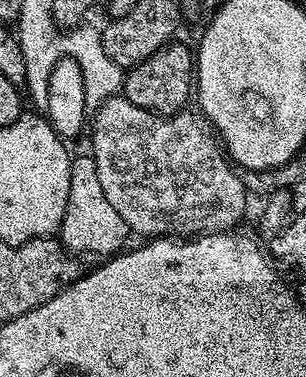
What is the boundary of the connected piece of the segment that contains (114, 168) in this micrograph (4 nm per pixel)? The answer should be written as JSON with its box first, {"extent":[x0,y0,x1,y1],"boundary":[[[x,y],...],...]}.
{"extent":[91,95,249,239],"boundary":[[[116,95],[110,97],[108,101],[104,101],[99,106],[95,117],[95,134],[91,137],[91,149],[97,167],[97,177],[101,179],[101,191],[105,191],[105,199],[109,199],[109,203],[113,203],[117,215],[121,215],[121,219],[125,219],[128,230],[139,233],[148,233],[146,236],[151,239],[194,239],[200,235],[208,233],[225,233],[234,230],[240,223],[236,221],[238,217],[240,221],[244,217],[240,215],[239,209],[248,212],[249,209],[249,190],[245,184],[244,178],[237,172],[236,166],[233,164],[230,156],[225,152],[224,146],[221,144],[220,138],[213,132],[212,126],[206,117],[198,112],[186,113],[180,111],[170,115],[162,113],[154,113],[146,105],[138,105],[136,101],[131,101],[126,95]]]}

